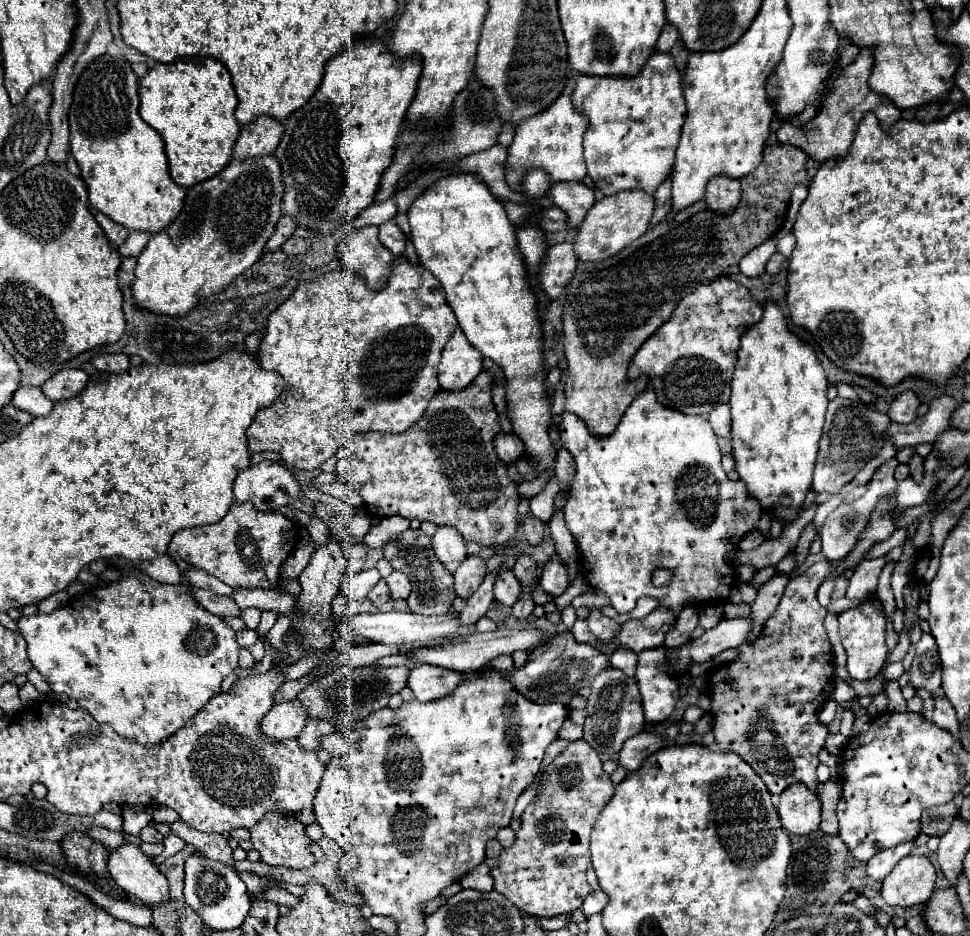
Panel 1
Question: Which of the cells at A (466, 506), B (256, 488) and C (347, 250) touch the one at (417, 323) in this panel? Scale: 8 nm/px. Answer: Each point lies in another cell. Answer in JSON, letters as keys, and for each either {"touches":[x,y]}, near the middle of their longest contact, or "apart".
{"A":{"touches":[403,431]},"B":{"touches":[283,463]},"C":{"touches":[365,279]}}

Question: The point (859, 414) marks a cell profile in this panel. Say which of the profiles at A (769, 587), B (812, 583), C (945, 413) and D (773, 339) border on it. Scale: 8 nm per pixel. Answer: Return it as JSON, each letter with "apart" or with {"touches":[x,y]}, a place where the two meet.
{"A":"apart","B":"apart","C":{"touches":[887,431]},"D":{"touches":[818,444]}}

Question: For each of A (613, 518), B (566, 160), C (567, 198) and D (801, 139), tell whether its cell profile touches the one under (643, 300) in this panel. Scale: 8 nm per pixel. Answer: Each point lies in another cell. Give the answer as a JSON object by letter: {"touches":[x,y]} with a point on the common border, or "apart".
{"A":{"touches":[616,424]},"B":"apart","C":"apart","D":{"touches":[798,147]}}

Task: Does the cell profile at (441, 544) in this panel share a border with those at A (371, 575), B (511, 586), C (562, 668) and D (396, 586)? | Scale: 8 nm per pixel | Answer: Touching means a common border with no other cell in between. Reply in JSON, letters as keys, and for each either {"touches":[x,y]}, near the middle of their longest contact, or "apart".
{"A":"apart","B":"apart","C":"apart","D":"apart"}

